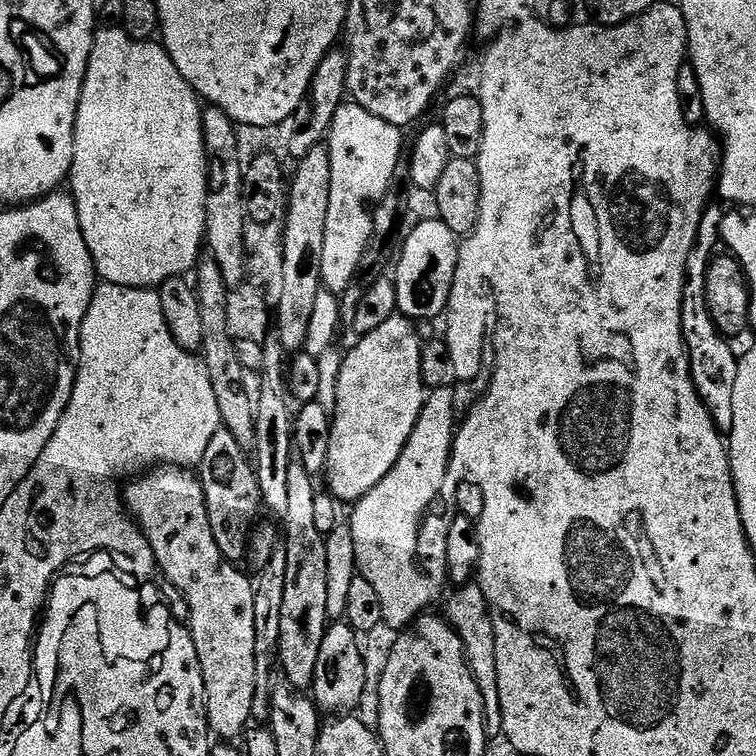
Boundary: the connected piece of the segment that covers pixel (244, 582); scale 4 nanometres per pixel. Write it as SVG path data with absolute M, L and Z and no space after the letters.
M157 466L135 478L129 479L122 488L122 499L125 509L134 517L139 529L143 532L146 540L153 548L153 557L156 560L159 571L163 574L178 591L184 595L184 600L188 603L188 608L192 613L186 617L190 625L192 636L196 640L198 658L202 666L202 678L204 679L204 699L208 705L208 727L213 733L216 732L220 738L236 738L249 727L252 720L252 707L254 706L254 694L256 693L256 635L254 634L254 590L253 581L248 580L239 572L237 565L233 561L225 560L222 550L218 550L218 542L214 542L214 530L210 530L210 518L206 510L206 498L200 485L199 475L195 471L179 466Z

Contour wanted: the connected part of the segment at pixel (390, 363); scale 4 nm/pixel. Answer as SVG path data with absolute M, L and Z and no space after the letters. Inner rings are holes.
M391 316L378 330L359 337L343 357L326 467L326 488L337 501L355 502L374 490L398 462L418 422L426 389L416 328L406 316Z

